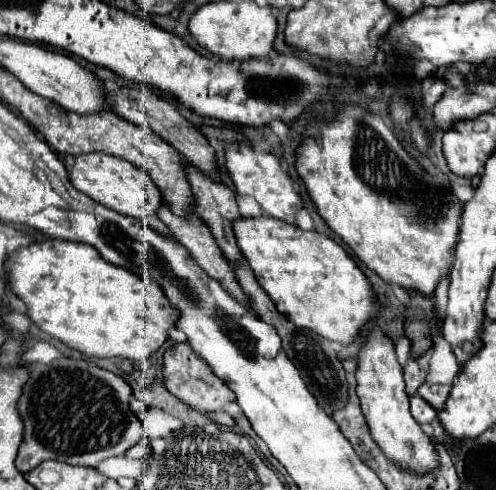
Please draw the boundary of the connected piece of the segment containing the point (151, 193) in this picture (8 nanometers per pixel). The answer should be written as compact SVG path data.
M91 152L91 154L79 154L75 156L75 162L69 170L69 180L71 184L87 194L89 198L93 198L95 202L127 214L127 216L135 216L135 218L145 218L145 216L153 216L157 214L157 208L161 206L161 192L155 186L155 182L149 178L149 174L145 170L141 170L139 166L111 156L111 154L101 154L101 152Z

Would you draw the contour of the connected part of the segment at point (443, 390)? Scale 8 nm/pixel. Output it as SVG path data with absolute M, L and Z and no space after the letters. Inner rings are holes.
M423 384L419 388L419 396L423 396L423 400L427 400L435 410L443 410L445 408L445 402L449 398L449 392L451 392L451 386L443 386L443 384Z

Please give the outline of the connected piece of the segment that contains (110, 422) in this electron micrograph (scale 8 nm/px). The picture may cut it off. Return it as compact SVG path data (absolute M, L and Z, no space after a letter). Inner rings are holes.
M73 358L51 364L31 362L27 370L29 380L17 402L23 420L23 442L15 466L21 474L31 472L45 460L97 466L105 458L125 454L143 436L141 422L129 410L131 386L121 376Z

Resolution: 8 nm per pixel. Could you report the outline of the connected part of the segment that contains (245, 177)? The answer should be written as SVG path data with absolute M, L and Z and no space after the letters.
M229 142L229 144L225 144L225 170L235 184L235 190L239 194L253 196L259 202L263 214L279 218L289 224L295 224L295 214L297 214L297 210L303 208L303 202L301 202L299 190L293 184L293 180L289 178L289 174L285 170L281 170L277 156L273 156L269 152L257 152L247 144Z

